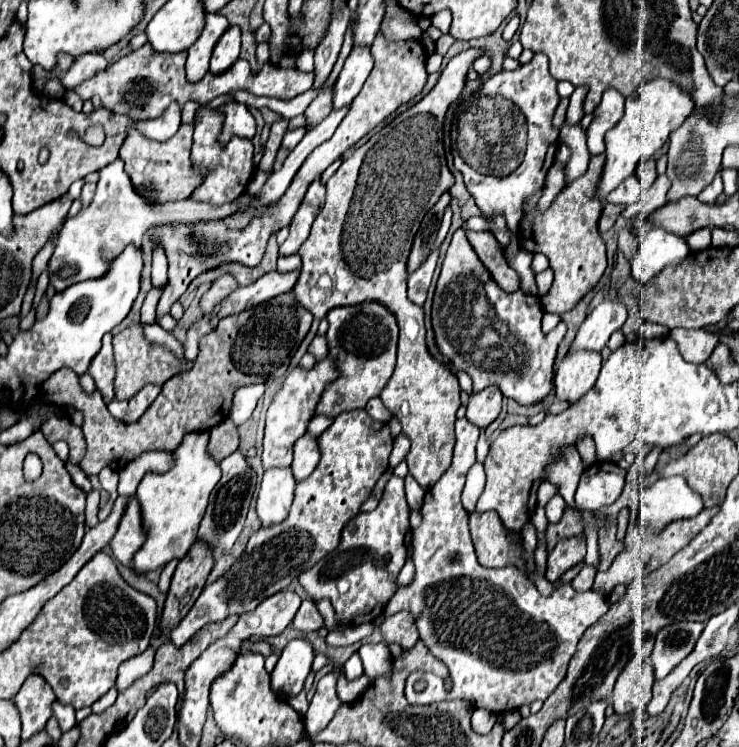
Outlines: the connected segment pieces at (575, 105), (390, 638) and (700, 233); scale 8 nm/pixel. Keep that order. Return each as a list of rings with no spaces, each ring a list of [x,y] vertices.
[[[576,87],[576,89],[574,89],[574,93],[570,95],[570,107],[568,107],[568,113],[566,113],[566,123],[576,125],[576,123],[584,117],[584,111],[582,111],[584,93],[586,93],[586,89],[584,89],[584,87]]]
[[[400,611],[388,617],[382,625],[382,641],[384,643],[398,643],[402,649],[412,649],[418,643],[418,629],[414,625],[414,617],[408,611]]]
[[[699,229],[696,233],[690,233],[690,235],[688,235],[688,245],[692,243],[692,253],[694,253],[694,251],[700,251],[700,249],[710,247],[711,239],[712,233],[709,229]]]

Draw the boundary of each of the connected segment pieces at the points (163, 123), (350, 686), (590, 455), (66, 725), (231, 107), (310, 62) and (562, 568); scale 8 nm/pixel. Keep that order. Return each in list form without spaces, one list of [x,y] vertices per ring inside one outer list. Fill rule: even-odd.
[[[172,105],[172,109],[168,109],[168,113],[164,113],[164,117],[152,119],[152,121],[136,121],[136,129],[154,141],[166,141],[170,139],[180,127],[180,109],[176,109],[176,105]]]
[[[362,675],[356,681],[346,681],[346,677],[340,677],[340,697],[344,703],[352,703],[356,701],[370,685],[370,679],[366,675]]]
[[[584,435],[576,441],[576,447],[578,447],[578,453],[584,457],[584,463],[590,465],[596,461],[596,445],[594,445],[594,439],[590,435]]]
[[[54,701],[52,711],[54,711],[54,717],[58,719],[58,723],[60,723],[60,729],[62,729],[62,731],[68,731],[68,729],[72,729],[72,727],[76,725],[74,709],[72,709],[70,705],[62,705],[62,703]]]
[[[228,103],[224,107],[220,107],[226,113],[226,123],[224,123],[224,133],[220,135],[220,141],[228,141],[228,137],[240,135],[240,137],[254,137],[256,125],[254,125],[254,117],[248,111],[246,105],[242,103]]]
[[[306,49],[302,52],[296,61],[296,67],[301,71],[312,71],[314,69],[314,54],[311,49]]]
[[[572,537],[572,541],[560,541],[560,545],[556,549],[552,549],[552,553],[548,555],[546,579],[548,581],[560,579],[570,567],[574,567],[576,563],[580,563],[584,559],[584,553],[586,553],[584,539]]]

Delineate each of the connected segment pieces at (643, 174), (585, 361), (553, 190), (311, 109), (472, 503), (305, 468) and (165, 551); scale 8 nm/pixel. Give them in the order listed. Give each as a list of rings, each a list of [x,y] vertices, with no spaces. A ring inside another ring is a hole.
[[[648,159],[648,161],[642,161],[640,165],[638,165],[638,169],[636,169],[636,177],[640,179],[640,183],[644,185],[644,187],[648,187],[648,185],[652,185],[652,181],[658,177],[658,173],[656,173],[656,159]]]
[[[568,353],[556,371],[556,397],[578,403],[594,387],[600,363],[600,353]]]
[[[552,165],[548,169],[548,177],[546,177],[546,183],[544,183],[544,191],[542,191],[542,197],[538,201],[538,209],[540,211],[546,211],[552,205],[554,197],[560,193],[562,185],[564,185],[564,167],[562,165]]]
[[[332,87],[324,89],[324,91],[308,105],[308,109],[304,111],[304,117],[306,117],[304,129],[306,129],[306,131],[314,129],[330,111],[332,111]]]
[[[476,463],[470,471],[468,471],[468,477],[466,477],[466,487],[464,487],[464,493],[462,493],[462,505],[468,513],[474,511],[476,507],[476,501],[478,497],[482,495],[484,491],[484,481],[486,481],[486,475],[484,475],[484,467],[480,463]]]
[[[302,435],[296,443],[294,443],[294,461],[292,461],[292,473],[296,483],[304,481],[318,465],[320,459],[320,451],[318,451],[318,443],[316,437],[312,435]]]
[[[194,431],[184,437],[176,449],[176,463],[170,471],[156,475],[146,473],[138,485],[142,525],[146,533],[144,545],[134,553],[134,571],[146,575],[164,567],[172,559],[182,559],[196,541],[196,529],[204,517],[208,495],[220,481],[220,465],[206,453],[208,431]]]

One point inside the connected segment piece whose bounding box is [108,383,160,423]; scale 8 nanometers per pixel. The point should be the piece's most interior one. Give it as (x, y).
(129, 411)

